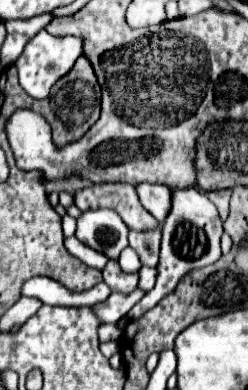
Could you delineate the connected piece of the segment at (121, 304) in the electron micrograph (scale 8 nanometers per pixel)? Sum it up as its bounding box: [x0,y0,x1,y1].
[92,290,144,324]

